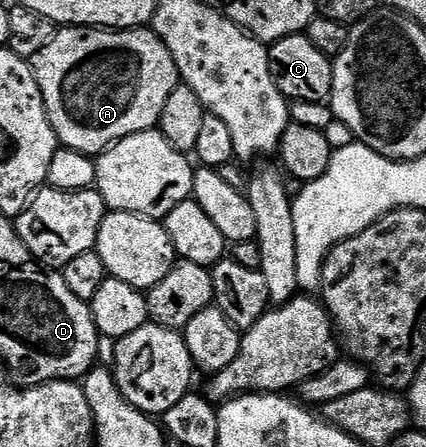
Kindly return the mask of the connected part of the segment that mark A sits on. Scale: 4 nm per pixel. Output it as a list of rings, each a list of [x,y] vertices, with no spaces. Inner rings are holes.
[[[85,26],[59,27],[55,31],[52,42],[48,42],[48,46],[44,46],[44,50],[40,50],[40,54],[36,54],[32,58],[32,67],[36,82],[40,86],[40,94],[50,119],[50,125],[58,136],[59,145],[64,148],[71,148],[74,152],[82,152],[91,158],[97,157],[107,148],[114,147],[122,140],[130,139],[131,136],[141,136],[144,132],[157,129],[158,120],[162,117],[162,111],[164,110],[164,102],[168,102],[168,96],[172,94],[172,90],[176,90],[180,86],[178,67],[168,50],[168,46],[164,46],[164,42],[159,36],[146,26],[125,30],[91,30]]]

